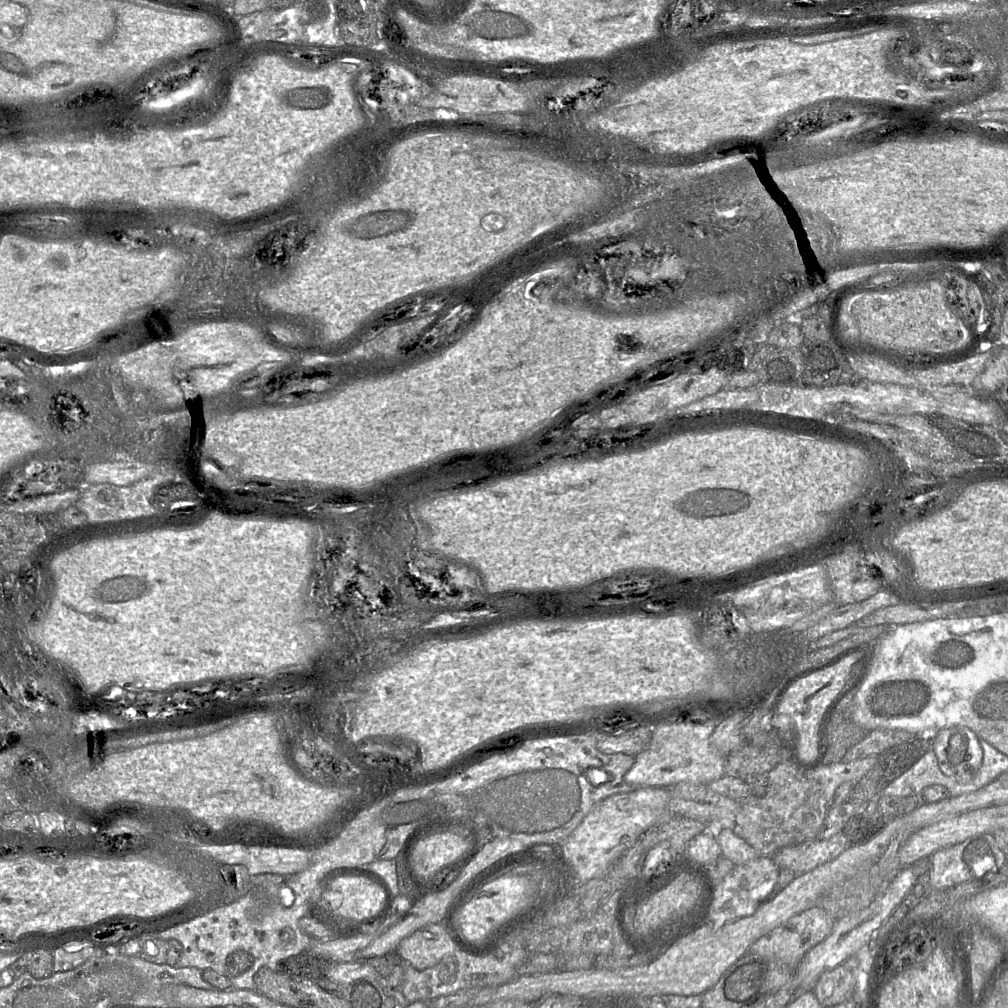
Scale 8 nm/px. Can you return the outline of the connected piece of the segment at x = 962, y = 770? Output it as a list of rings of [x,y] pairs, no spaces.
[[[955,726],[937,731],[931,740],[931,750],[937,757],[940,770],[959,783],[970,782],[981,767],[983,750],[979,738],[965,726]]]

